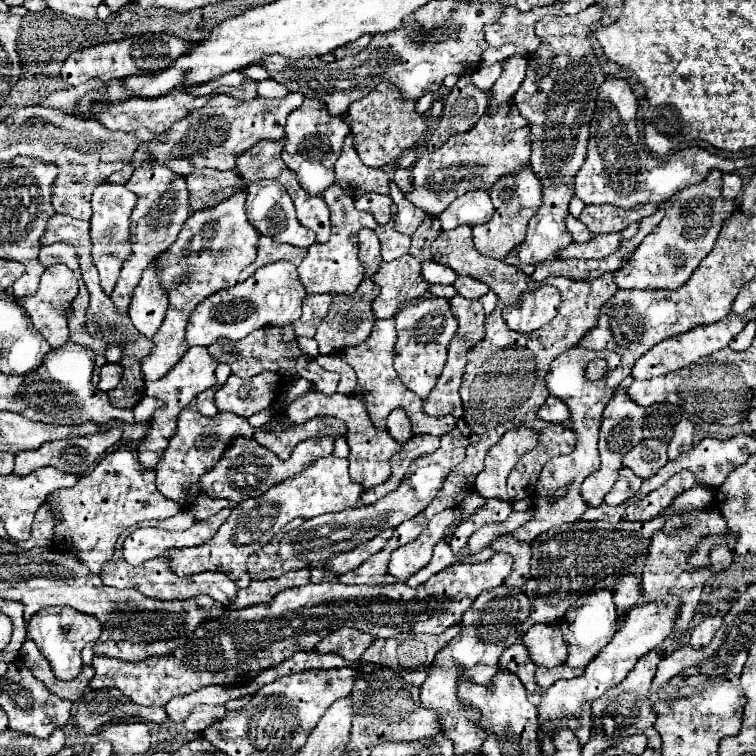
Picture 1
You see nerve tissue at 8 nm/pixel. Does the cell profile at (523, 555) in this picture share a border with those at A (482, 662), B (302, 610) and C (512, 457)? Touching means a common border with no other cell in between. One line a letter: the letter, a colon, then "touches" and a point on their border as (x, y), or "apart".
A: touches (513, 586)
B: touches (511, 565)
C: apart

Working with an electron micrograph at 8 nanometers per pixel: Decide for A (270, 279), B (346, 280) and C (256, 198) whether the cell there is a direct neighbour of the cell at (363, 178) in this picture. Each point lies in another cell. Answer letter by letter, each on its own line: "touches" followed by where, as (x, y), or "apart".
A: apart
B: touches (344, 191)
C: apart

